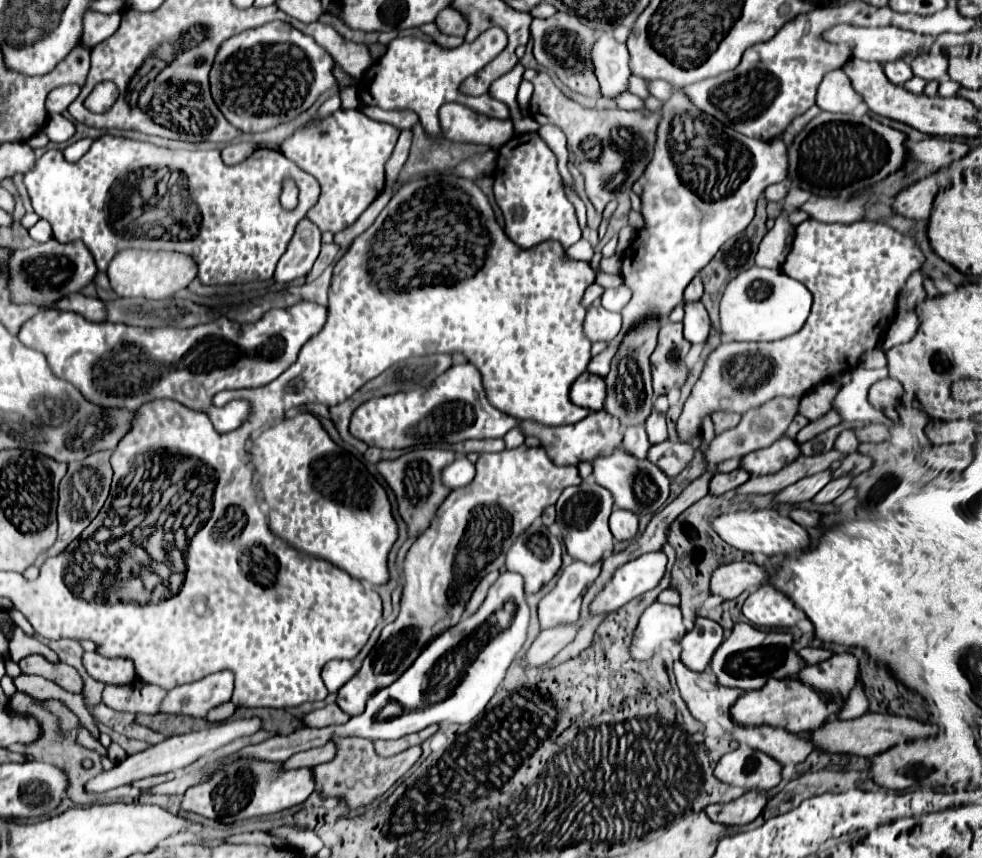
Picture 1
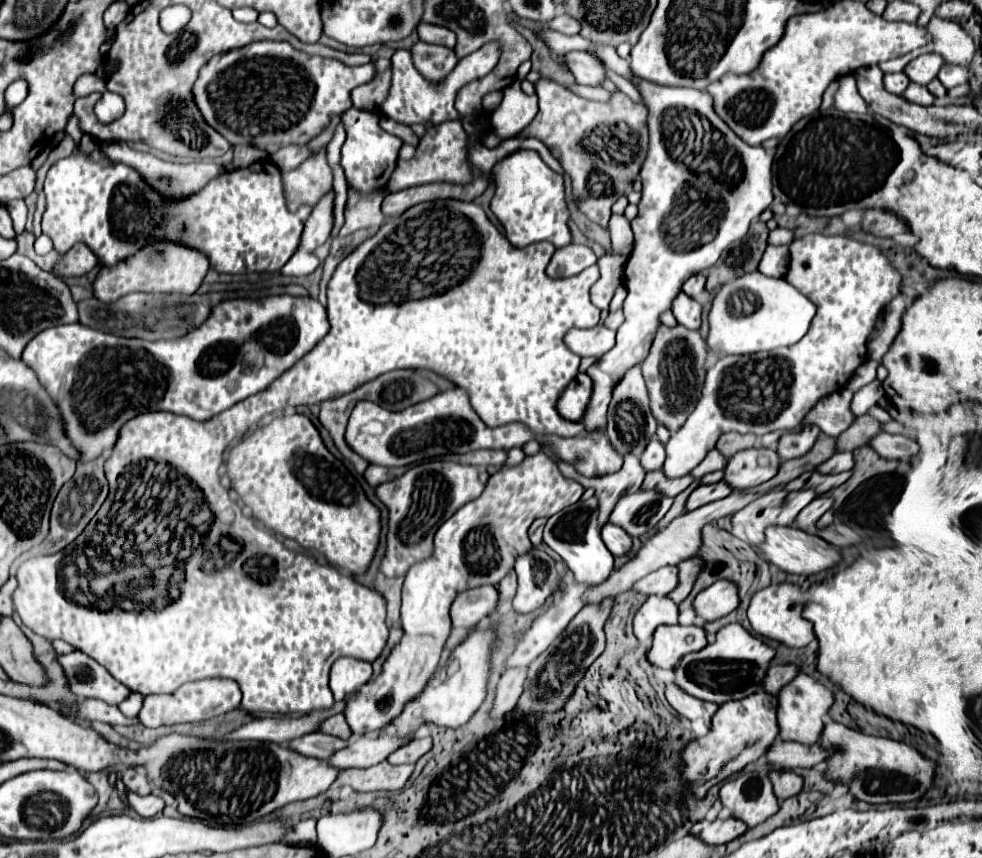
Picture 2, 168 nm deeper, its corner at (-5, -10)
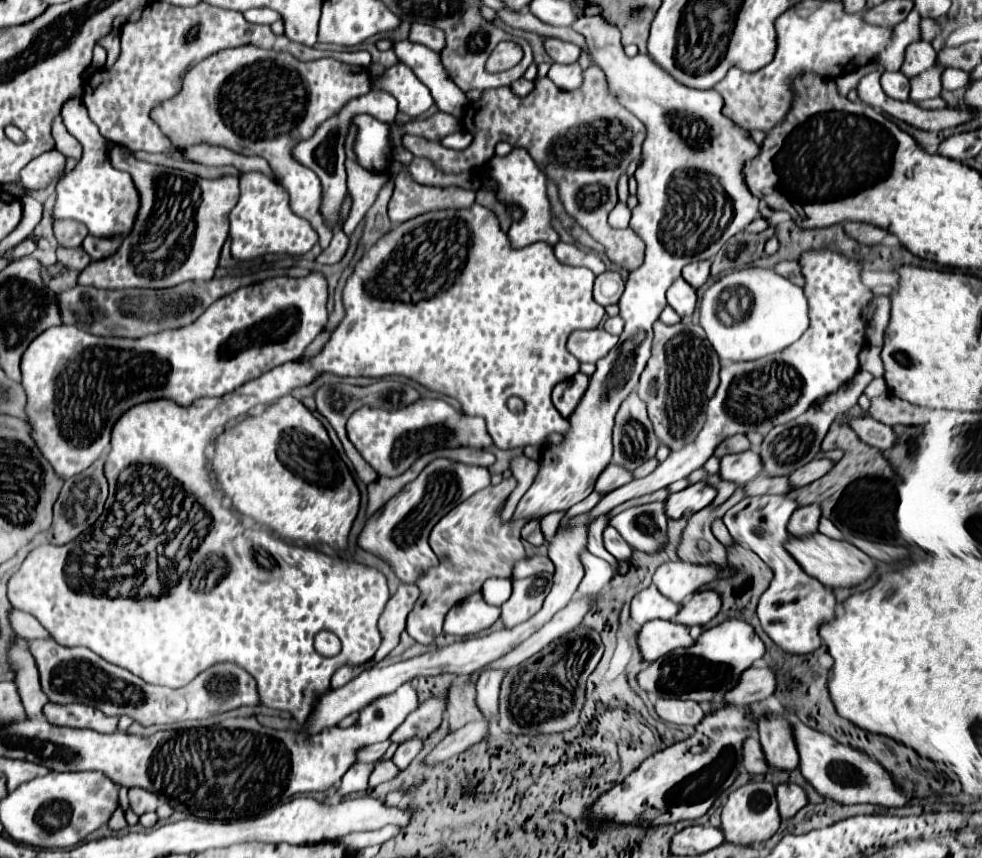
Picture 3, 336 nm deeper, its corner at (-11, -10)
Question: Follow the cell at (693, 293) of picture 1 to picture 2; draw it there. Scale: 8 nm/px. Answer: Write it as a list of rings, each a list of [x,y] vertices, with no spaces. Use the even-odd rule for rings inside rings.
[[[696,274],[696,276],[690,276],[688,280],[686,280],[686,284],[684,284],[684,292],[690,296],[690,298],[696,298],[702,290],[704,290],[704,282],[706,282],[706,278],[704,278],[704,274]]]

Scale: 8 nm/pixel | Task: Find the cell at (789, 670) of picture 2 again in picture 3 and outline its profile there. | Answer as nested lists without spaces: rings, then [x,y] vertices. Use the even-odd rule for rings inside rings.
[[[750,666],[740,674],[740,682],[724,694],[724,702],[734,706],[764,702],[766,698],[772,696],[774,688],[776,688],[776,676],[772,674],[770,668]]]

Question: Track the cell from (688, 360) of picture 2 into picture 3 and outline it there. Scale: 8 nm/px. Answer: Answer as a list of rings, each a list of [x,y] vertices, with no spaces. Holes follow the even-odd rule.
[[[660,320],[654,322],[652,356],[640,374],[636,392],[646,404],[648,418],[660,444],[670,450],[680,450],[696,438],[706,422],[706,404],[720,384],[718,372],[718,354],[712,350],[704,330],[698,324],[686,320],[674,326],[666,326]]]

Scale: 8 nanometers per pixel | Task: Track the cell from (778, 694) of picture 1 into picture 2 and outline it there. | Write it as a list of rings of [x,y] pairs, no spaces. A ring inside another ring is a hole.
[[[766,692],[752,694],[750,698],[742,698],[738,702],[722,704],[718,714],[712,718],[708,736],[696,738],[690,742],[690,750],[686,750],[686,778],[694,782],[694,790],[698,790],[698,794],[706,794],[710,786],[726,780],[730,774],[742,770],[748,762],[766,754],[774,740],[780,736],[776,712],[778,698]]]

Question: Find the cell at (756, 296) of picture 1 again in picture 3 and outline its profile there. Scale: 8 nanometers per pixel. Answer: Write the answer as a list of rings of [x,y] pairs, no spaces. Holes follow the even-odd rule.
[[[744,268],[732,274],[726,274],[702,296],[700,302],[700,326],[706,330],[706,336],[712,344],[712,348],[718,352],[720,360],[732,360],[732,362],[748,362],[756,358],[764,358],[770,354],[776,354],[784,348],[788,348],[792,342],[796,342],[804,330],[808,328],[808,302],[796,284],[782,278],[774,270],[768,268]]]

